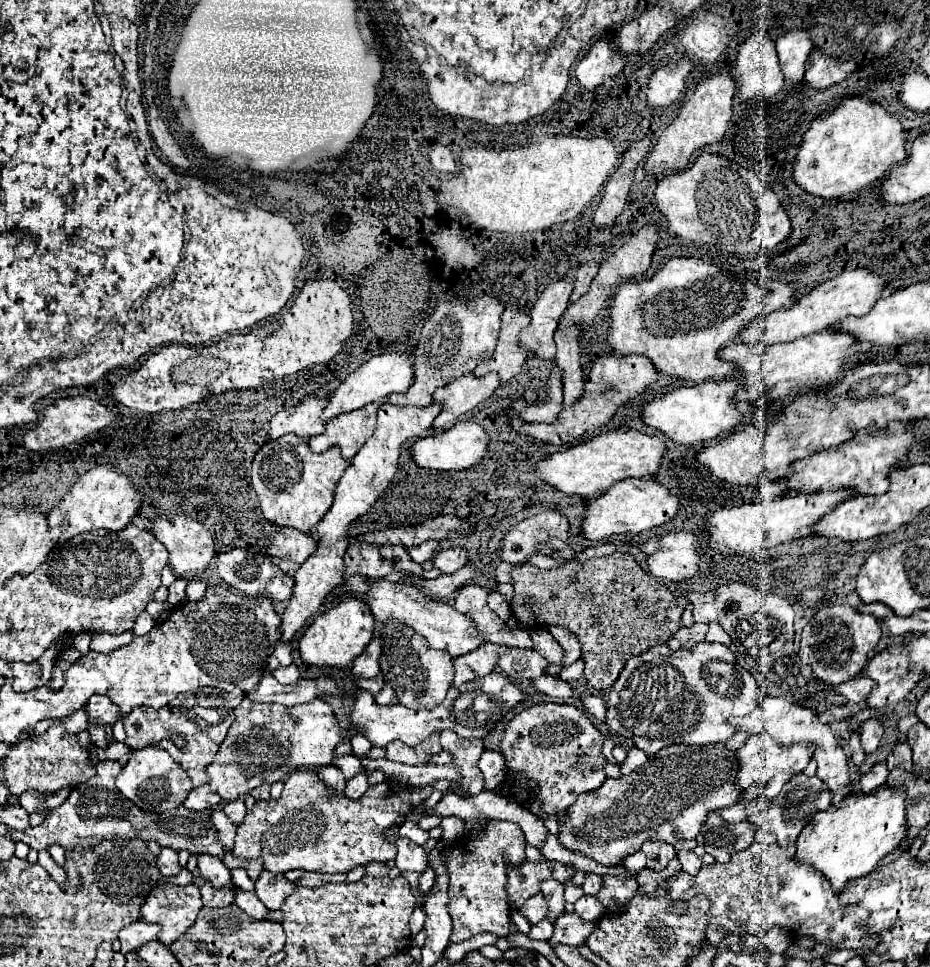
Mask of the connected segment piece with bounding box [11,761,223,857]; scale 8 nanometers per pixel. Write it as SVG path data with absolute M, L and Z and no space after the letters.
M103 761L95 767L95 775L81 783L67 801L49 811L45 821L37 827L29 827L25 831L11 831L11 839L23 841L29 847L41 851L51 845L61 845L65 851L73 851L75 847L97 847L105 839L143 839L155 841L161 847L171 847L175 851L187 849L189 853L209 853L223 857L223 847L215 837L215 827L209 819L209 813L189 811L179 805L167 813L149 813L123 799L123 795L115 787L115 779L121 773L121 765L117 761Z

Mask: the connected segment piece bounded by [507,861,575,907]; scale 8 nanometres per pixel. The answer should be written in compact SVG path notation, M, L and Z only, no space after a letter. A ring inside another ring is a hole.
M525 861L519 869L511 869L509 871L509 883L507 883L507 895L511 899L511 905L515 905L517 897L521 893L527 895L535 895L541 891L541 881L545 879L557 879L561 883L565 883L567 879L571 879L575 875L575 869L563 865L563 863L549 863L549 861Z

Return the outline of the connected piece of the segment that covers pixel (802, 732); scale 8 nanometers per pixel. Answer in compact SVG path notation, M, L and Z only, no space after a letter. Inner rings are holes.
M761 697L757 709L751 711L751 715L729 717L727 723L731 723L737 731L745 731L745 733L751 733L751 735L767 733L783 747L789 747L789 745L795 745L795 743L811 743L813 759L817 761L817 775L821 775L821 781L827 783L827 787L833 791L835 797L845 797L849 793L849 789L847 789L849 771L847 771L845 753L839 747L837 739L833 737L829 725L821 723L817 713L813 713L813 711L793 703L793 701L781 699L781 697Z

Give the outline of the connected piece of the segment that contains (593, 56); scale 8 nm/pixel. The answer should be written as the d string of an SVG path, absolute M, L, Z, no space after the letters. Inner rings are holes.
M597 41L575 69L579 87L583 91L595 91L607 77L615 77L615 71L621 71L623 65L623 57L611 49L609 41Z

